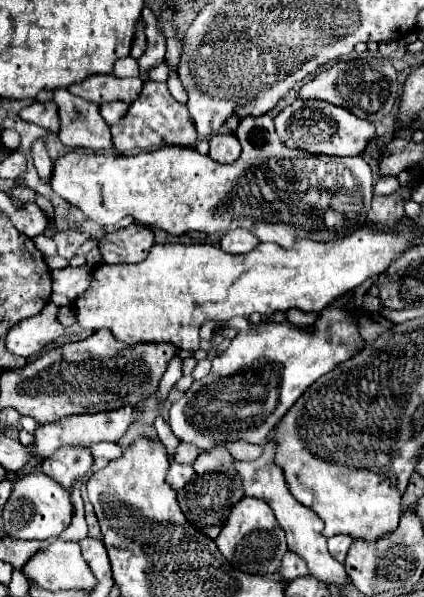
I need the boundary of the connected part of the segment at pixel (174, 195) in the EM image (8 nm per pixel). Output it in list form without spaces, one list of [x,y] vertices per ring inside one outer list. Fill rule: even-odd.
[[[271,116],[241,118],[237,126],[243,152],[233,164],[219,164],[208,155],[199,154],[195,148],[165,146],[155,152],[141,152],[133,156],[111,156],[99,152],[69,152],[53,162],[51,188],[69,204],[85,212],[85,216],[101,226],[117,224],[125,216],[133,216],[139,224],[161,228],[169,234],[181,236],[191,230],[207,234],[225,234],[227,230],[247,228],[261,242],[275,242],[279,246],[293,246],[295,234],[299,238],[341,238],[347,228],[361,228],[367,222],[373,198],[373,174],[363,156],[337,158],[319,156],[309,152],[289,150],[275,132]],[[277,158],[287,160],[287,168],[255,168],[261,162]]]

